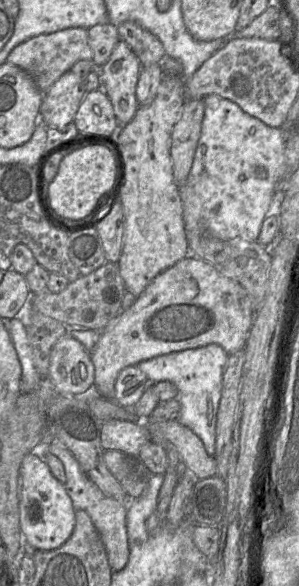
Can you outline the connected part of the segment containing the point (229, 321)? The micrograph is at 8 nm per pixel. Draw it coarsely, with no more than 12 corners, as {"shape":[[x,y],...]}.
{"shape":[[189,253],[101,331],[93,391],[215,343],[244,349],[252,302]]}

